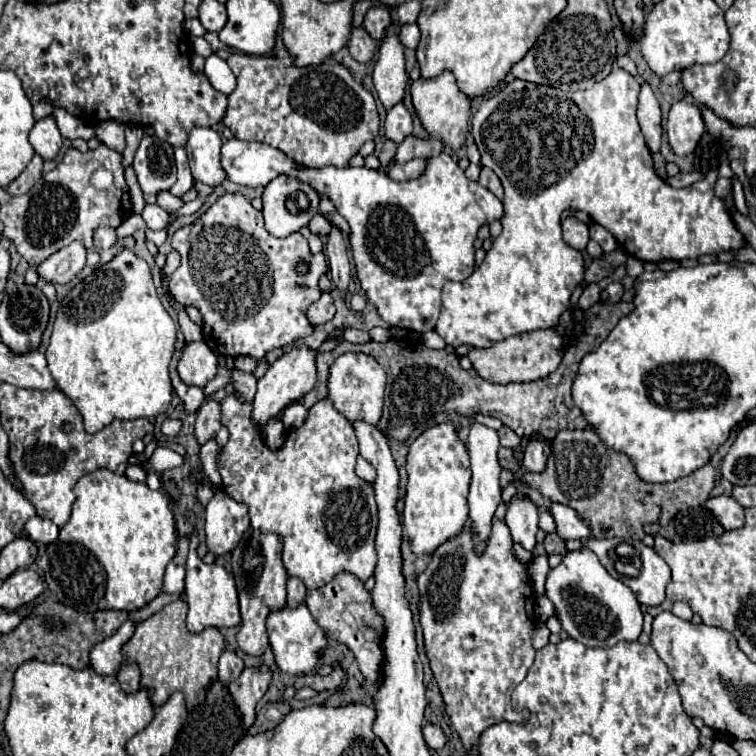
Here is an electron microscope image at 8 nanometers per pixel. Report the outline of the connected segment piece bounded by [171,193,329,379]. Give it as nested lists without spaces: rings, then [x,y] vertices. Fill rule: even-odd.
[[[223,195],[219,197],[193,225],[181,227],[175,231],[171,239],[173,249],[181,255],[181,265],[173,273],[171,293],[181,305],[191,305],[203,315],[203,339],[217,353],[225,357],[251,355],[259,363],[255,377],[263,377],[267,365],[263,357],[267,351],[275,347],[285,347],[295,343],[301,337],[311,335],[313,327],[309,325],[305,313],[313,301],[319,299],[321,291],[317,281],[323,273],[329,271],[327,259],[323,253],[311,255],[307,239],[301,233],[293,233],[289,237],[273,237],[265,231],[263,213],[253,209],[251,201],[243,195]],[[299,261],[309,263],[307,275],[297,275],[295,267]]]

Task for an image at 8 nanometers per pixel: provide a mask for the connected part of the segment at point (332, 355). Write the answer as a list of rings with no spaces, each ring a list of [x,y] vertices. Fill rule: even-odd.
[[[597,301],[593,307],[587,309],[587,335],[565,353],[563,363],[555,373],[545,379],[531,381],[531,383],[509,383],[497,385],[481,379],[473,369],[465,371],[459,367],[459,359],[445,349],[429,349],[421,341],[411,339],[389,339],[385,343],[369,341],[367,345],[353,345],[343,341],[335,351],[319,353],[317,355],[317,385],[303,397],[305,407],[313,407],[317,401],[325,399],[327,391],[327,377],[329,367],[333,361],[343,355],[345,351],[361,351],[377,359],[377,363],[387,371],[387,389],[391,391],[391,409],[383,409],[383,417],[379,421],[379,429],[385,435],[403,441],[411,435],[413,427],[419,421],[427,421],[439,411],[455,411],[461,415],[475,415],[477,411],[501,419],[507,427],[511,427],[521,439],[529,439],[535,433],[545,435],[547,439],[555,439],[555,435],[563,429],[587,429],[589,423],[585,417],[579,421],[579,407],[573,403],[571,387],[577,375],[577,367],[587,353],[593,353],[609,335],[609,331],[619,323],[621,317],[633,311],[633,303],[601,303]]]

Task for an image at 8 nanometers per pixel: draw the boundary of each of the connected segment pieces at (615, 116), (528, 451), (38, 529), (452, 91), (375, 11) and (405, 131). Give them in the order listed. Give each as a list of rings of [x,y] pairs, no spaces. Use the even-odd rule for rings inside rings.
[[[613,67],[613,71],[599,83],[595,83],[591,89],[585,91],[575,91],[575,93],[565,93],[559,89],[547,89],[547,85],[537,85],[537,83],[529,83],[529,81],[509,81],[505,83],[499,91],[491,93],[489,97],[483,97],[479,103],[477,113],[473,115],[471,121],[471,135],[479,147],[481,153],[481,167],[489,167],[503,183],[505,189],[505,199],[503,199],[503,233],[493,241],[493,247],[487,251],[485,261],[479,265],[477,271],[473,271],[471,277],[467,277],[461,283],[453,283],[449,281],[443,287],[443,305],[441,305],[441,315],[437,321],[435,331],[445,339],[447,345],[473,345],[473,347],[489,347],[493,341],[501,341],[507,339],[511,335],[519,335],[525,331],[535,331],[535,329],[547,329],[559,323],[561,315],[571,307],[571,293],[575,291],[575,287],[583,281],[585,275],[585,263],[581,251],[569,249],[569,245],[563,243],[561,239],[561,213],[565,209],[581,209],[585,213],[589,213],[589,217],[603,225],[607,231],[611,231],[615,235],[615,239],[619,239],[619,243],[629,251],[629,255],[641,259],[641,261],[653,261],[659,263],[663,259],[673,259],[673,261],[681,261],[681,259],[697,259],[699,255],[705,253],[721,253],[721,251],[729,251],[729,249],[737,249],[743,245],[743,235],[739,233],[739,229],[733,223],[733,217],[727,213],[723,199],[717,199],[714,195],[714,186],[717,181],[717,173],[713,170],[709,171],[701,181],[677,189],[667,185],[663,179],[657,177],[655,169],[653,169],[653,159],[651,159],[651,151],[641,135],[637,117],[635,117],[635,109],[637,109],[637,95],[639,95],[639,83],[635,81],[633,75],[629,75],[627,71]]]
[[[535,435],[523,451],[525,459],[523,459],[521,467],[525,467],[525,471],[543,471],[549,451],[551,451],[551,445],[545,443],[541,435]]]
[[[31,517],[25,523],[25,531],[31,537],[31,541],[39,541],[39,543],[51,543],[59,535],[59,529],[49,519],[41,519],[41,517]]]
[[[443,71],[439,77],[433,79],[417,79],[411,85],[411,97],[413,97],[413,105],[415,111],[423,123],[423,127],[439,137],[445,145],[449,145],[453,151],[457,151],[465,139],[467,139],[467,131],[469,131],[469,113],[471,113],[471,97],[465,95],[455,81],[455,75],[451,71]]]
[[[371,7],[367,11],[365,19],[363,19],[363,27],[365,27],[365,31],[369,31],[369,35],[375,41],[379,41],[379,39],[383,39],[385,29],[391,25],[391,21],[393,21],[393,15],[391,15],[389,9],[385,9],[385,7]]]
[[[397,103],[387,113],[387,119],[385,119],[385,137],[395,141],[395,143],[401,143],[411,133],[413,133],[411,113],[407,111],[407,107],[403,103]]]

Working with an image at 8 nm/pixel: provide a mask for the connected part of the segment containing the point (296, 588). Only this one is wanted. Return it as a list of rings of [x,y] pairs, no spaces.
[[[297,577],[287,579],[287,603],[289,603],[289,607],[301,605],[305,601],[305,593],[307,593],[307,587],[305,587],[305,583],[301,583],[301,579],[297,579]]]

